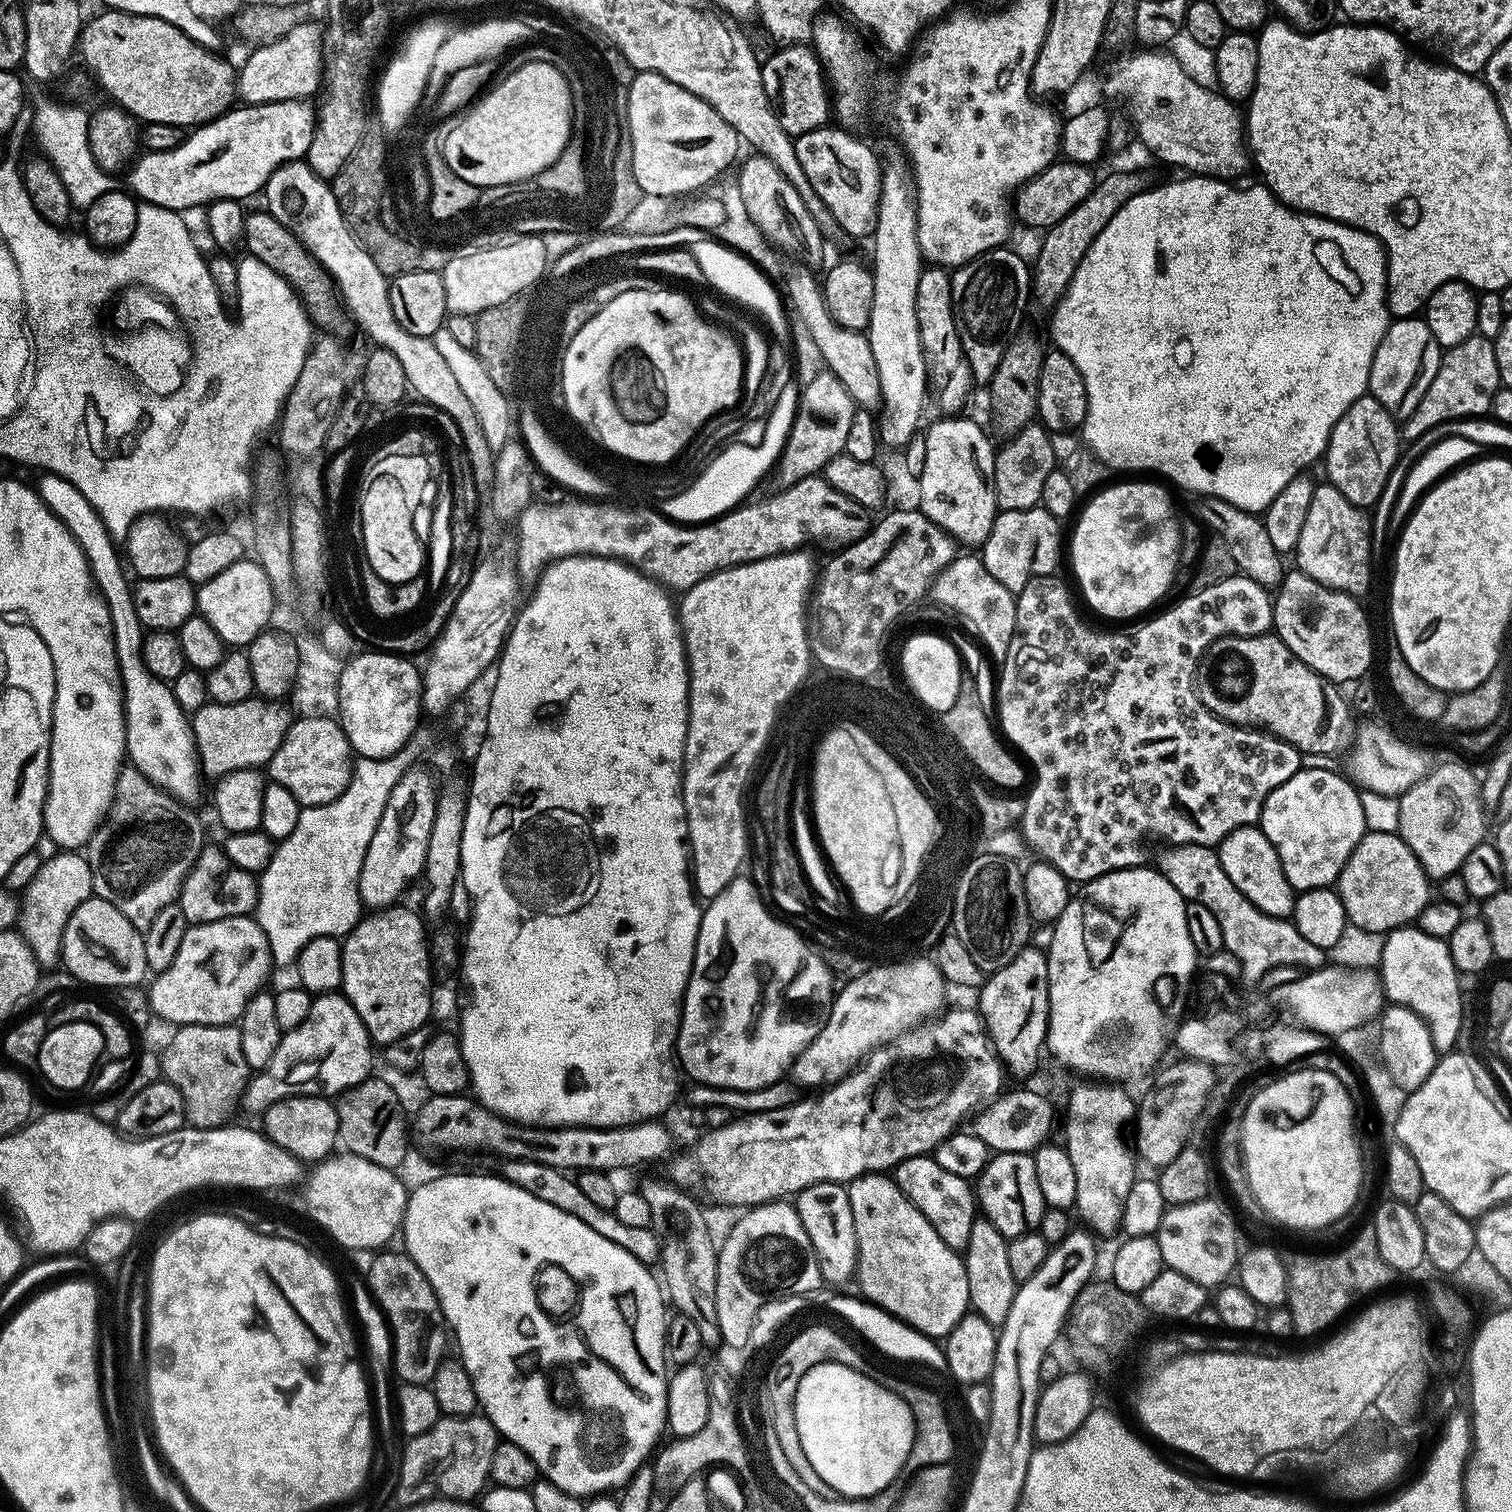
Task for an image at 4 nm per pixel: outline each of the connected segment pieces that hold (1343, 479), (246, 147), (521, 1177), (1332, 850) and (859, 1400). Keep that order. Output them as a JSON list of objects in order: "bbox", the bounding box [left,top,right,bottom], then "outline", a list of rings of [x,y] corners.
[{"bbox":[1322,394,1402,509],"outline":[[[1366,394],[1338,418],[1330,434],[1328,450],[1322,457],[1322,465],[1328,471],[1327,483],[1333,484],[1350,502],[1359,508],[1371,509],[1378,502],[1390,470],[1394,470],[1396,460],[1402,451],[1402,432],[1397,417],[1391,416],[1371,394]]]},{"bbox":[127,100,314,213],"outline":[[[279,100],[273,104],[233,107],[215,120],[193,127],[187,133],[189,136],[176,149],[166,146],[157,152],[137,155],[127,169],[127,187],[137,201],[169,208],[178,213],[187,207],[207,206],[218,199],[247,201],[247,196],[255,192],[257,195],[263,189],[274,169],[290,160],[299,160],[302,154],[307,153],[314,131],[314,108],[310,105],[303,100]]]},{"bbox":[499,1158,661,1265],"outline":[[[504,1158],[499,1161],[499,1175],[509,1180],[514,1186],[526,1190],[526,1194],[534,1194],[534,1198],[542,1198],[542,1202],[550,1202],[550,1206],[558,1206],[558,1210],[566,1210],[566,1214],[574,1214],[581,1222],[586,1222],[590,1230],[602,1234],[602,1238],[610,1238],[622,1250],[634,1254],[643,1264],[655,1265],[661,1259],[661,1237],[652,1228],[639,1228],[638,1226],[625,1226],[618,1222],[615,1211],[597,1206],[593,1200],[586,1198],[582,1190],[578,1190],[575,1179],[565,1169],[554,1166],[544,1166],[542,1162],[530,1160],[511,1160]]]},{"bbox":[1258,768,1364,893],"outline":[[[1301,768],[1264,799],[1258,826],[1274,846],[1297,893],[1335,885],[1354,846],[1364,837],[1360,792],[1351,779],[1340,775],[1339,771]]]},{"bbox":[792,1364,916,1498],"outline":[[[820,1364],[806,1371],[798,1382],[796,1400],[792,1404],[794,1418],[800,1419],[802,1450],[807,1450],[810,1466],[832,1488],[833,1493],[844,1498],[872,1496],[883,1490],[905,1470],[910,1446],[916,1441],[914,1418],[910,1406],[888,1388],[887,1383],[871,1380],[861,1369],[850,1369],[838,1364]]]}]

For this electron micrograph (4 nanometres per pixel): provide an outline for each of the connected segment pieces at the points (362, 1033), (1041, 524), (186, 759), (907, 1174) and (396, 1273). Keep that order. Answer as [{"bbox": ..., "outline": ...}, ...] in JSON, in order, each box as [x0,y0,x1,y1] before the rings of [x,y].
[{"bbox":[242,991,374,1114],"outline":[[[339,991],[317,995],[310,1006],[310,1014],[306,1014],[306,1022],[294,1030],[283,1033],[272,1057],[264,1068],[257,1071],[248,1081],[242,1097],[242,1108],[248,1112],[263,1114],[274,1102],[285,1100],[291,1096],[339,1097],[341,1092],[349,1092],[364,1080],[369,1079],[373,1071],[374,1045],[368,1037],[362,1018],[358,1018],[358,1010],[350,1006],[350,1002]]]},{"bbox":[982,506,1061,594],"outline":[[[1043,506],[1001,511],[982,545],[986,570],[1013,594],[1020,593],[1036,576],[1053,575],[1060,560],[1060,528],[1061,521],[1055,520]]]},{"bbox":[38,474,202,806],"outline":[[[45,474],[38,483],[38,491],[44,504],[78,542],[90,566],[96,589],[110,610],[112,641],[118,658],[120,684],[124,688],[124,746],[127,759],[165,792],[189,806],[195,805],[202,781],[196,739],[189,717],[178,706],[178,698],[174,698],[171,683],[154,678],[154,674],[150,674],[144,665],[142,642],[146,629],[138,618],[138,610],[134,610],[133,585],[128,584],[129,573],[121,549],[120,552],[116,549],[119,548],[117,541],[106,530],[94,506],[90,506],[90,502],[86,502],[77,488],[66,482],[66,478]]]},{"bbox":[894,1155,978,1250],"outline":[[[935,1155],[906,1158],[894,1169],[894,1179],[898,1190],[904,1197],[938,1230],[942,1242],[946,1246],[963,1250],[968,1246],[970,1226],[978,1219],[978,1205],[973,1185],[967,1180],[958,1178],[958,1174],[950,1174],[942,1166],[938,1166]]]},{"bbox":[366,1250,450,1385],"outline":[[[380,1250],[368,1264],[366,1283],[368,1291],[380,1305],[388,1329],[392,1331],[392,1363],[394,1372],[406,1384],[431,1385],[434,1370],[438,1370],[440,1361],[445,1359],[444,1347],[450,1344],[450,1332],[444,1323],[438,1298],[426,1282],[426,1274],[418,1270],[416,1263],[407,1252]]]}]

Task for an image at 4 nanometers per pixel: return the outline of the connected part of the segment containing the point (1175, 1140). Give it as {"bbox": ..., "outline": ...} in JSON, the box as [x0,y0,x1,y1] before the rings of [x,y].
{"bbox":[1134,1058,1218,1170],"outline":[[[1185,1058],[1177,1061],[1177,1064],[1172,1064],[1169,1068],[1159,1069],[1161,1072],[1157,1074],[1152,1089],[1144,1097],[1139,1097],[1138,1111],[1134,1117],[1135,1155],[1141,1161],[1144,1159],[1154,1170],[1165,1168],[1189,1143],[1191,1126],[1202,1114],[1206,1100],[1218,1079],[1213,1065]]]}

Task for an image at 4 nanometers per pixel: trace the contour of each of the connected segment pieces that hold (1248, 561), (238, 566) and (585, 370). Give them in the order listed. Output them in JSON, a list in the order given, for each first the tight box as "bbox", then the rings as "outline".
[{"bbox":[1191,495,1286,586],"outline":[[[1193,495],[1191,500],[1193,512],[1191,515],[1198,518],[1199,523],[1209,533],[1220,536],[1226,542],[1226,546],[1230,546],[1230,554],[1234,554],[1236,567],[1243,575],[1265,586],[1279,585],[1284,579],[1286,565],[1280,561],[1283,560],[1281,555],[1276,553],[1274,546],[1271,545],[1270,534],[1266,534],[1266,526],[1259,515],[1213,496]]]},{"bbox":[196,558,274,646],"outline":[[[245,558],[234,562],[234,566],[229,566],[227,570],[222,570],[218,578],[210,578],[210,582],[199,585],[196,588],[196,612],[214,626],[218,638],[224,640],[228,646],[246,646],[258,638],[258,634],[269,627],[268,619],[274,611],[274,603],[271,594],[270,578],[266,576],[266,570],[257,563],[255,559]]]},{"bbox":[561,292,745,465],"outline":[[[645,292],[616,300],[615,306],[602,310],[600,315],[595,316],[593,324],[586,325],[583,331],[574,336],[562,362],[561,385],[564,389],[568,388],[567,406],[570,406],[575,417],[583,420],[584,425],[592,427],[594,434],[600,435],[602,442],[607,442],[612,448],[628,453],[628,456],[639,457],[640,460],[662,460],[666,465],[673,461],[678,450],[683,449],[686,442],[691,441],[693,435],[699,432],[700,425],[712,417],[712,404],[724,404],[729,410],[737,407],[738,402],[728,402],[728,396],[739,401],[744,383],[745,355],[741,345],[723,327],[713,326],[703,315],[700,314],[700,317],[698,313],[692,312],[691,306],[684,304],[680,296],[675,294],[665,298],[664,292]]]}]

